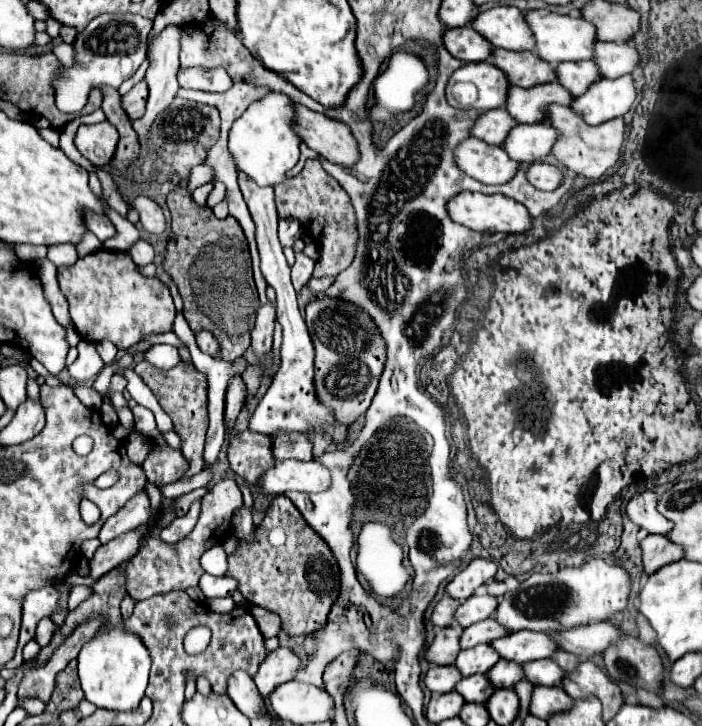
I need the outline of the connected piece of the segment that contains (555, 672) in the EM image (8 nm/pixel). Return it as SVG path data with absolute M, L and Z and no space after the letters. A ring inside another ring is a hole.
M539 659L523 663L521 667L525 679L529 679L533 685L561 685L561 675L565 675L565 671L553 659Z

